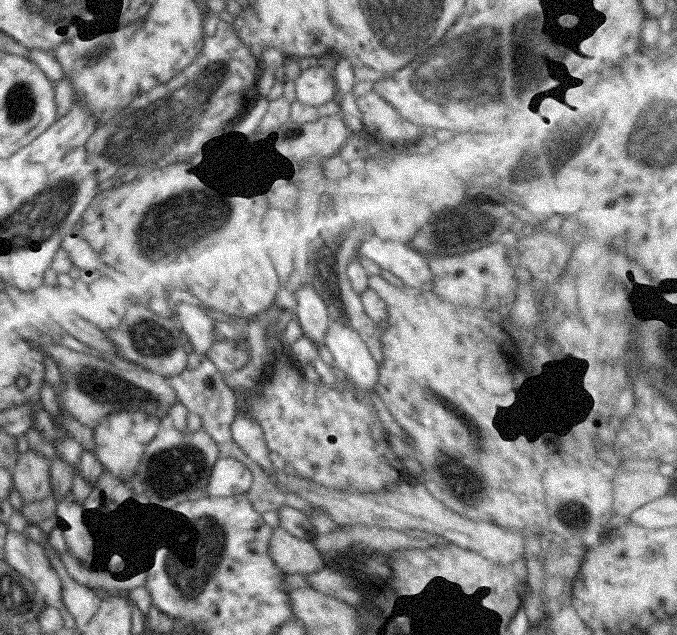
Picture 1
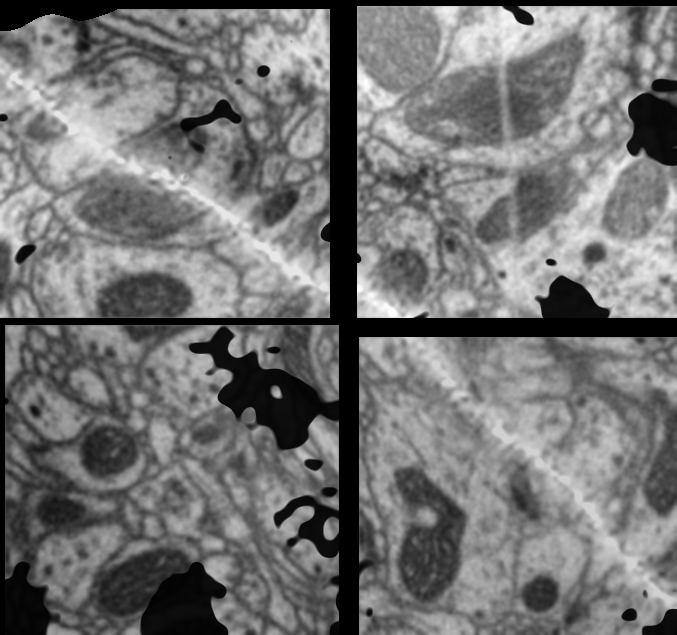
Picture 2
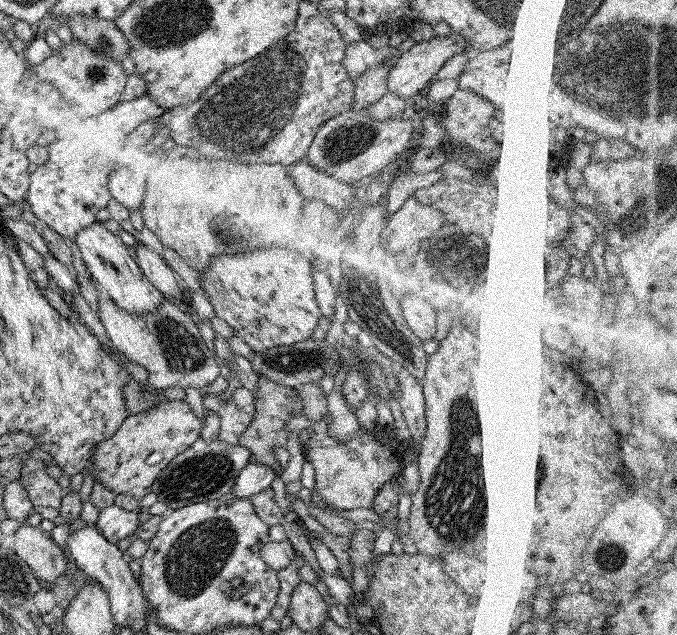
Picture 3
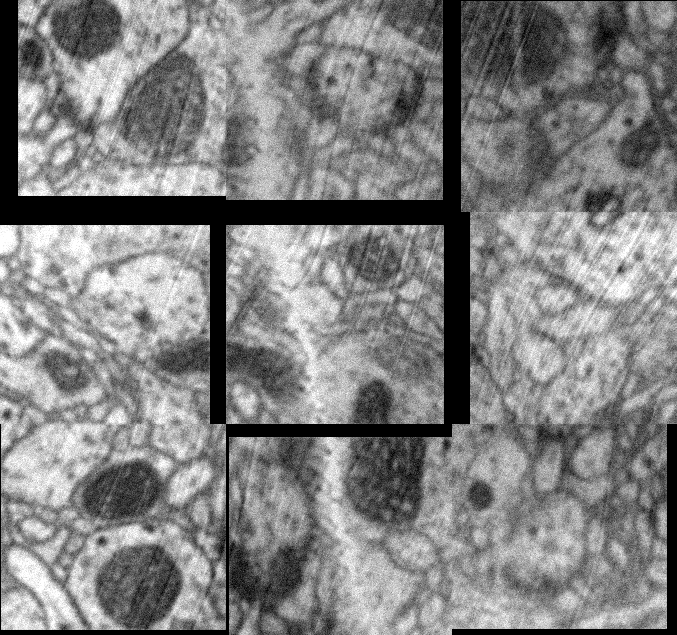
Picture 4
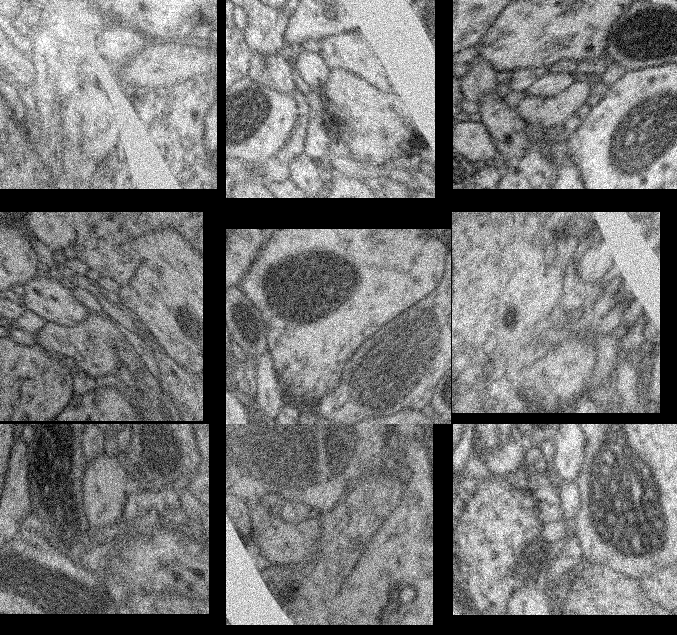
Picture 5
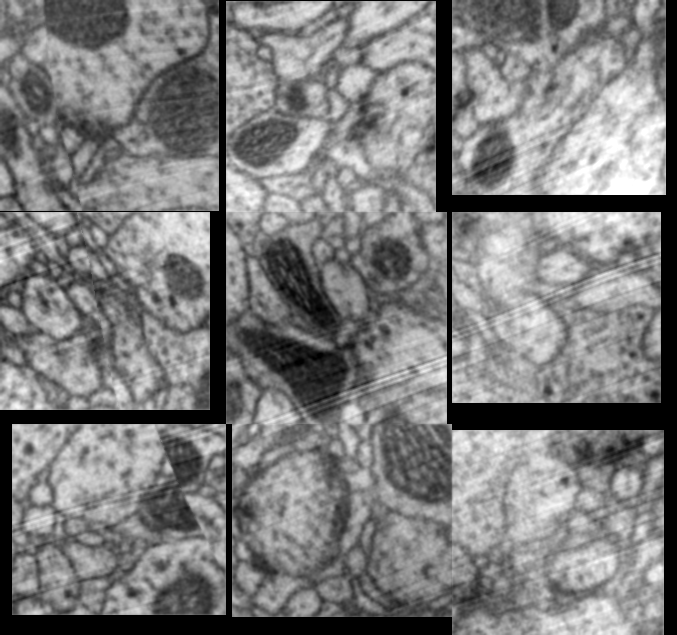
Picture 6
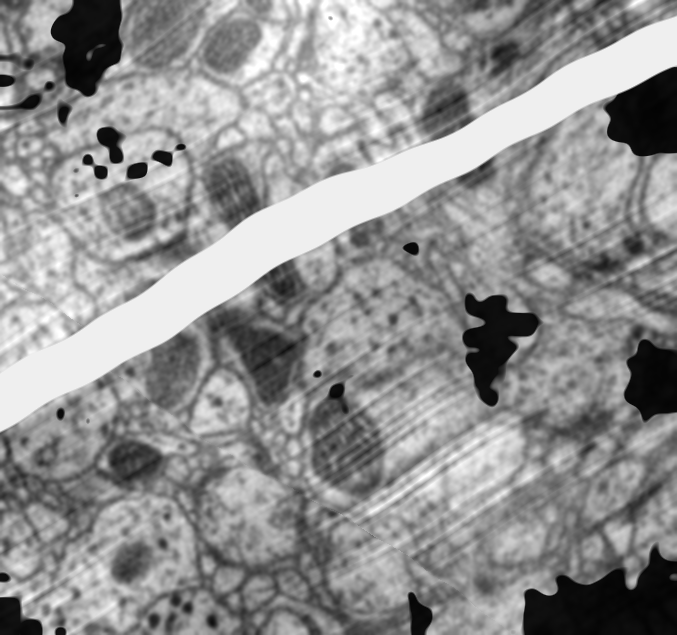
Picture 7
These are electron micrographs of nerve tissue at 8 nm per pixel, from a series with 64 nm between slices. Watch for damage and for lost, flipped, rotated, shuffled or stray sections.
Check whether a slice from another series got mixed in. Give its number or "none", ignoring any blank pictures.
none

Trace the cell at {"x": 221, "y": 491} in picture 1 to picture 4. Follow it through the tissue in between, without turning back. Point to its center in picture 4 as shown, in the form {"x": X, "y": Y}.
{"x": 185, "y": 482}

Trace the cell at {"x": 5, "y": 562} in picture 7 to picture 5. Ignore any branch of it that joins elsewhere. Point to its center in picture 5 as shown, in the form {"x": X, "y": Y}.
{"x": 506, "y": 131}

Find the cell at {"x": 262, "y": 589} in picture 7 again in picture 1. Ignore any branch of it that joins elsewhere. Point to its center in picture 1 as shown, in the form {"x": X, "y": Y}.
{"x": 324, "y": 615}

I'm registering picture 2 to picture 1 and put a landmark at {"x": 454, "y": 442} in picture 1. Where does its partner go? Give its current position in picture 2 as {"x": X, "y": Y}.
{"x": 429, "y": 529}

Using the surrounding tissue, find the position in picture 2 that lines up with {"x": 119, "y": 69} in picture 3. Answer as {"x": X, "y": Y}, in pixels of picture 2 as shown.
{"x": 7, "y": 167}

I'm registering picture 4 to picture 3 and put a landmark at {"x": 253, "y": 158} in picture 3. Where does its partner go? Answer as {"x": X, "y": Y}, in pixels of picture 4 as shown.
{"x": 174, "y": 157}

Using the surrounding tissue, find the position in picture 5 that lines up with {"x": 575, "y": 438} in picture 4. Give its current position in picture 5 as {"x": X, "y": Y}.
{"x": 594, "y": 231}

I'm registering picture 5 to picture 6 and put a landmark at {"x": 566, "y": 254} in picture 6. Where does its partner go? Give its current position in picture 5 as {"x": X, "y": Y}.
{"x": 131, "y": 27}

